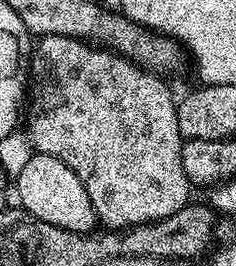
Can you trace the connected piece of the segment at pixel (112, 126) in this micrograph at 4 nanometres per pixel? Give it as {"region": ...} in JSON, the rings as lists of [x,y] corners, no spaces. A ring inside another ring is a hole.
{"region":[[[48,35],[38,37],[33,42],[30,55],[30,76],[28,78],[28,109],[30,105],[30,129],[28,136],[34,153],[43,153],[58,157],[79,176],[88,195],[95,207],[98,220],[107,230],[121,231],[130,229],[134,225],[147,225],[153,221],[164,219],[176,211],[180,211],[191,200],[192,186],[184,175],[184,163],[182,162],[182,143],[178,127],[178,106],[176,97],[170,94],[170,89],[165,85],[159,74],[152,73],[148,69],[141,69],[137,63],[122,57],[119,53],[113,53],[108,47],[99,47],[97,44],[81,41],[78,37],[65,37],[64,35]]]}

